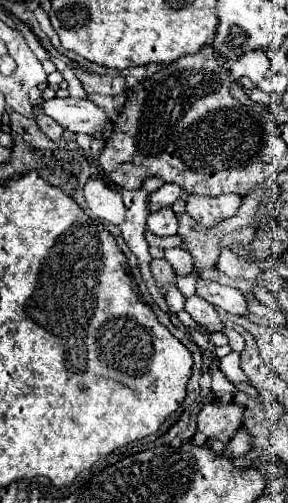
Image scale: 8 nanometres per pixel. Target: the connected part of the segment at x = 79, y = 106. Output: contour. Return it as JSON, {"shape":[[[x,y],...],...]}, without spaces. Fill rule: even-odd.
{"shape":[[[73,97],[45,99],[43,113],[55,119],[65,131],[71,133],[95,135],[111,127],[105,109],[97,107],[91,99],[73,99]]]}

